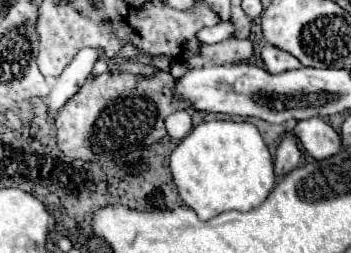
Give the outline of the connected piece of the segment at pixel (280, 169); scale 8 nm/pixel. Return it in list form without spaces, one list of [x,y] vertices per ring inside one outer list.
[[[292,136],[284,138],[278,146],[276,158],[274,158],[274,174],[276,176],[286,176],[290,170],[296,168],[300,160],[300,150],[296,146],[296,140]]]

